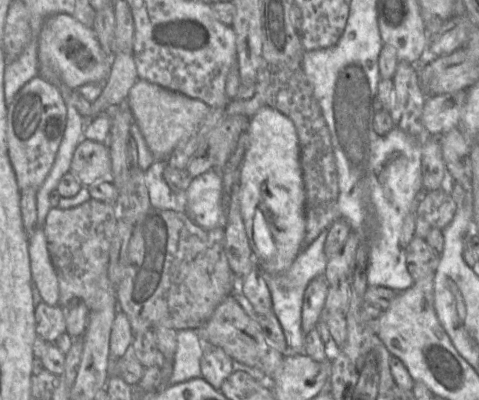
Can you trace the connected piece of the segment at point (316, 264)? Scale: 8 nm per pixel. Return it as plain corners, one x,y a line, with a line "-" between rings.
328,229
323,231
305,250
300,251
286,271
279,274
270,274
262,270
262,277
271,294
272,309
286,338
288,347
286,355
305,354
303,332
301,330
303,296
309,282
324,275
328,260
324,253
327,232

